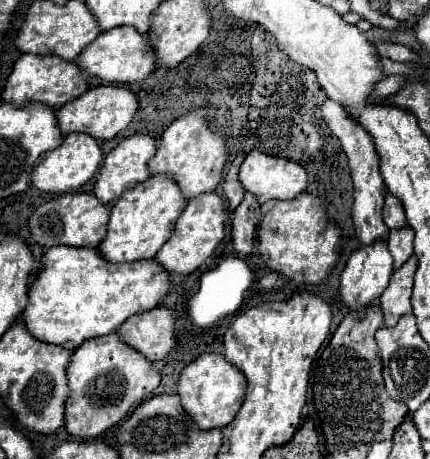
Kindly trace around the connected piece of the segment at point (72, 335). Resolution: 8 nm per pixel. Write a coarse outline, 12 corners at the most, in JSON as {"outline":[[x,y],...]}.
{"outline":[[98,249],[42,257],[22,321],[76,349],[170,291],[152,259]]}

